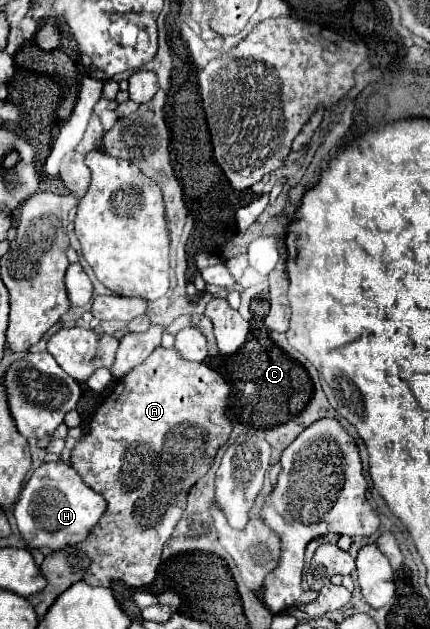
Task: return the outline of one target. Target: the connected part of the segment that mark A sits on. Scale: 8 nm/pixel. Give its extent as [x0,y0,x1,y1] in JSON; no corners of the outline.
[70,348,232,588]

